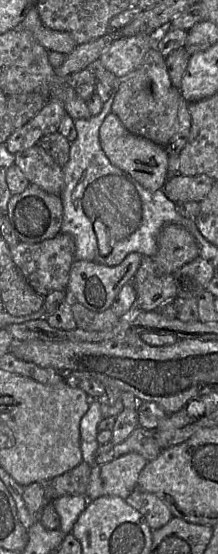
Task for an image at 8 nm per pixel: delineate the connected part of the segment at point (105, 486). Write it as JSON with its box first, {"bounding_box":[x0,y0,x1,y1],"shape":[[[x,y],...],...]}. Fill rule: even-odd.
{"bounding_box":[85,452,147,500],"shape":[[[136,452],[121,455],[110,462],[93,464],[85,492],[88,500],[105,495],[127,498],[138,485],[138,477],[147,460]]]}

